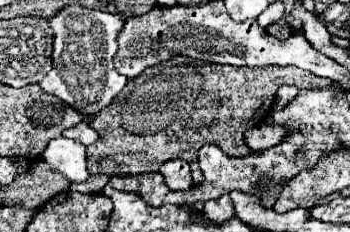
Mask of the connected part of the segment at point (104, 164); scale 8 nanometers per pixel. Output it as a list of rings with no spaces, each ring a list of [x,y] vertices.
[[[176,56],[168,62],[156,64],[144,70],[140,76],[130,80],[126,88],[94,116],[88,124],[98,130],[100,138],[96,144],[86,146],[86,160],[88,172],[106,172],[106,174],[142,174],[142,172],[158,172],[162,162],[168,158],[184,158],[192,166],[192,180],[194,186],[204,180],[204,174],[198,168],[198,150],[204,144],[216,144],[228,156],[244,156],[250,154],[248,146],[244,146],[244,130],[262,124],[272,110],[272,102],[276,98],[276,90],[284,84],[296,86],[300,90],[320,90],[330,88],[332,82],[314,74],[308,74],[295,66],[265,66],[250,68],[248,66],[222,66],[222,64],[208,64],[196,62],[192,58]]]

